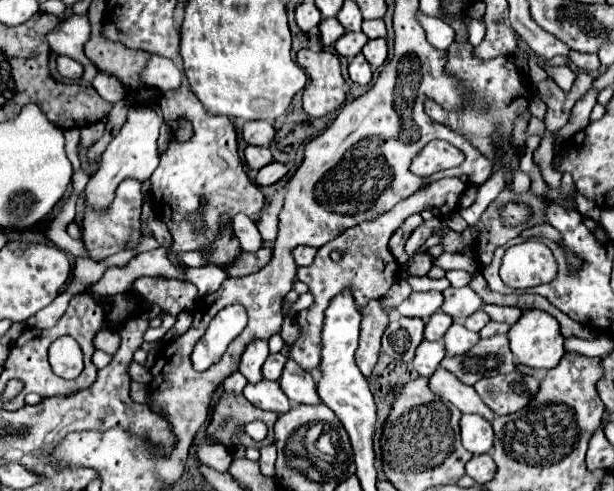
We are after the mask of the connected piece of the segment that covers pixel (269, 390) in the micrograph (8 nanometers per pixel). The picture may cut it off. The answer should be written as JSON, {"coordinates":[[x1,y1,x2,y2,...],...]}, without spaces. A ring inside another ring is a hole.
{"coordinates":[[262,380,258,384,248,384,242,394,256,408,272,410,272,412,278,412,278,414,284,414,286,410,290,410,290,400,282,392,282,388,280,388,278,382]]}

